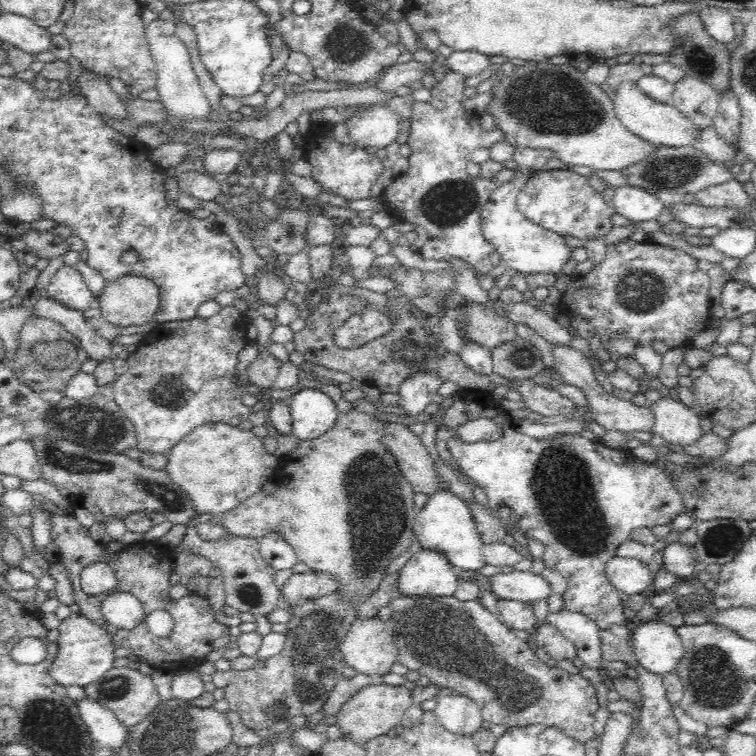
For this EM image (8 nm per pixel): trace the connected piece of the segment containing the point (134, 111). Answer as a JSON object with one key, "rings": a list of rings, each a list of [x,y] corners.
{"rings":[[[140,97],[121,99],[126,107],[124,119],[107,120],[106,126],[113,127],[116,131],[128,137],[128,134],[135,134],[141,125],[146,123],[161,122],[165,120],[164,109],[160,101],[148,101]]]}

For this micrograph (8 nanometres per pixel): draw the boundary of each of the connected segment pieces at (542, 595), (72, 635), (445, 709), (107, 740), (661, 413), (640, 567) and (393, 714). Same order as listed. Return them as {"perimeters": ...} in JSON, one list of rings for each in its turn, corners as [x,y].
{"perimeters":[[[[512,571],[490,578],[490,588],[497,599],[514,600],[534,605],[548,601],[554,592],[542,575],[532,571]]],[[[71,615],[57,628],[59,639],[56,646],[55,659],[51,664],[49,673],[62,686],[88,686],[91,682],[105,675],[114,662],[114,647],[110,643],[110,636],[106,630],[94,625],[88,618]]],[[[464,695],[438,696],[435,715],[439,723],[454,734],[472,735],[483,722],[478,703]]],[[[85,694],[76,700],[80,718],[99,748],[108,747],[119,753],[126,738],[127,728],[107,706]]],[[[662,393],[660,399],[650,407],[655,416],[653,434],[658,434],[666,444],[678,444],[686,448],[695,445],[702,438],[698,415],[694,415],[675,394]]],[[[612,558],[606,565],[610,584],[628,596],[643,595],[652,589],[655,574],[650,565],[634,558]]],[[[375,683],[354,693],[346,704],[341,706],[336,715],[337,726],[355,744],[362,745],[366,740],[386,735],[389,730],[400,726],[400,721],[407,717],[408,708],[414,704],[411,690],[404,685],[394,686]]]]}

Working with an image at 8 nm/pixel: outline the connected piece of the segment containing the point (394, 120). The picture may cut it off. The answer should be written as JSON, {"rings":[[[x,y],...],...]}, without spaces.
{"rings":[[[382,105],[360,112],[345,123],[348,137],[358,150],[366,150],[369,146],[386,148],[396,141],[404,127],[394,111]]]}

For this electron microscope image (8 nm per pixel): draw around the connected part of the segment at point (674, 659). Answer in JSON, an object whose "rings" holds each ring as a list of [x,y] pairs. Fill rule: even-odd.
{"rings":[[[654,618],[638,622],[631,634],[632,650],[639,666],[654,674],[666,675],[675,670],[683,655],[677,629]]]}

